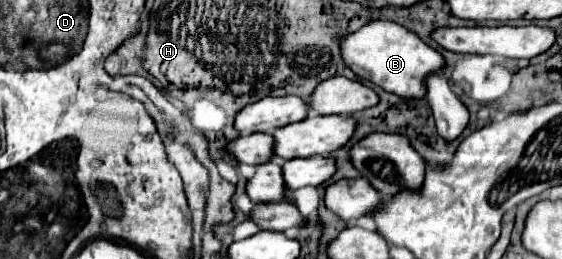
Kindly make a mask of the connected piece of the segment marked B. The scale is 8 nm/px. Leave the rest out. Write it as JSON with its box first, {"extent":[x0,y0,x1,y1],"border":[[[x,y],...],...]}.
{"extent":[341,21,447,99],"border":[[[371,21],[359,31],[343,37],[341,55],[357,77],[405,99],[427,99],[427,77],[443,71],[447,65],[443,55],[423,43],[419,35],[391,21]]]}

